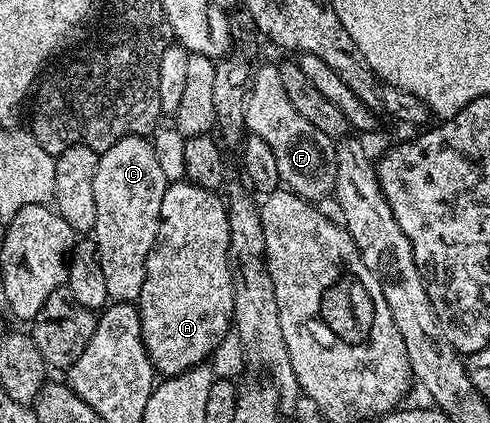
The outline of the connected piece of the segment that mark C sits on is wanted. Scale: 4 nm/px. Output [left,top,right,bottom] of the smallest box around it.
[93,134,168,303]

